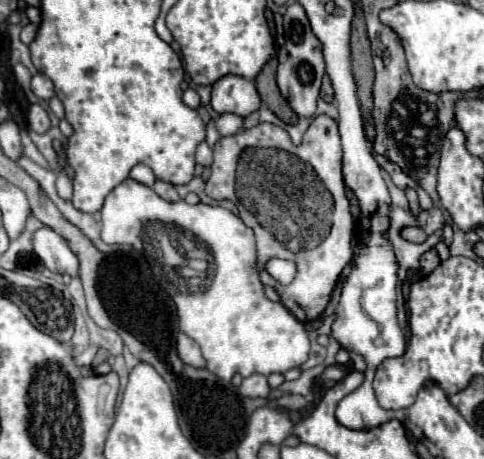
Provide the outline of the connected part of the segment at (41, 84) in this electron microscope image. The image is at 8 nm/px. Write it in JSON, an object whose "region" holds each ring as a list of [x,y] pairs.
{"region":[[[35,74],[31,80],[31,90],[35,92],[37,98],[49,100],[53,96],[53,82],[43,74]]]}

